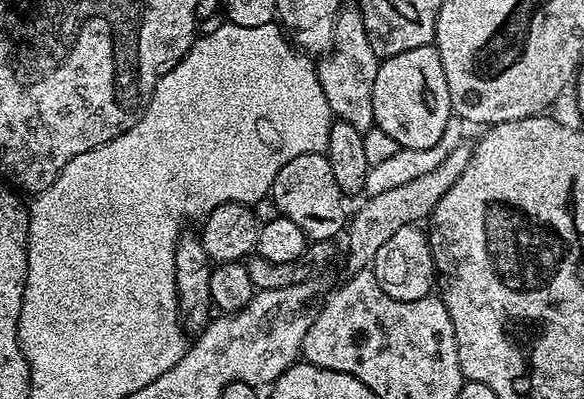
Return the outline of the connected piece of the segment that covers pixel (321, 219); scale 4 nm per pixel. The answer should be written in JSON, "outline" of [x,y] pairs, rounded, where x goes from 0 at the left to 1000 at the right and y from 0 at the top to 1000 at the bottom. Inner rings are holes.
{"outline":[[[557,383],[510,386],[476,426],[466,459],[462,499],[476,516],[483,541],[497,546],[527,591],[529,604],[568,602],[592,571],[592,494],[579,476],[572,456],[572,434],[565,429],[565,406]]]}

